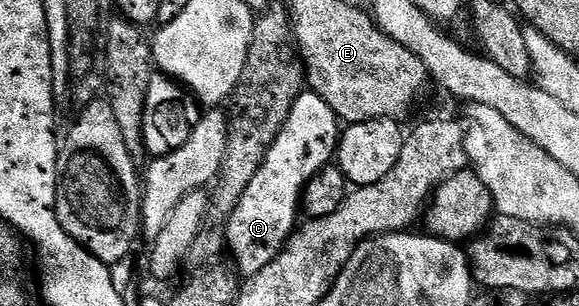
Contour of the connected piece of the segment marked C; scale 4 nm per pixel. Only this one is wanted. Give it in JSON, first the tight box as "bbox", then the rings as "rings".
{"bbox":[226,91,340,278],"rings":[[[303,91],[295,99],[292,111],[284,127],[276,135],[276,143],[272,143],[260,171],[256,171],[256,179],[248,183],[248,191],[244,191],[236,211],[232,211],[230,221],[226,225],[226,244],[229,252],[234,252],[233,264],[239,274],[247,278],[255,277],[257,273],[264,271],[264,267],[286,245],[286,240],[296,228],[296,222],[299,220],[297,217],[300,217],[302,191],[320,170],[335,160],[339,136],[340,122],[332,107],[328,107],[328,103],[324,103],[324,99],[320,99],[320,95],[316,95],[313,91]]]}

